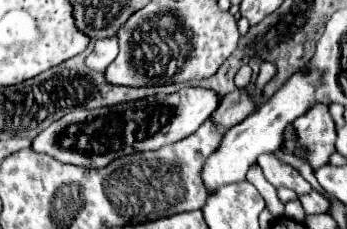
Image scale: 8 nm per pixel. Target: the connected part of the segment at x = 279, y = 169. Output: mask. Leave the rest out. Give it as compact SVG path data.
M262 154L262 156L258 158L258 164L262 166L264 176L268 178L268 182L270 182L274 188L282 188L282 186L284 186L284 188L294 190L298 196L308 194L310 188L312 188L296 168L280 162L274 154Z

